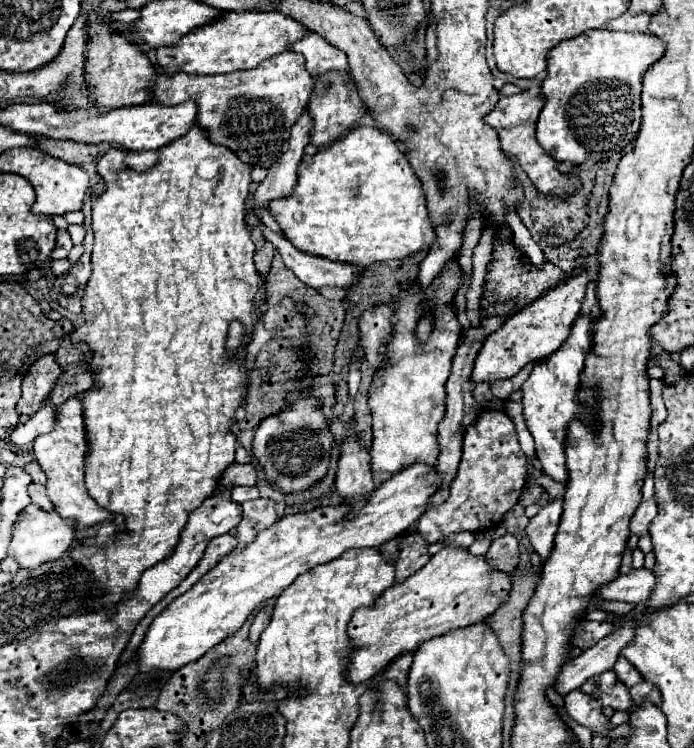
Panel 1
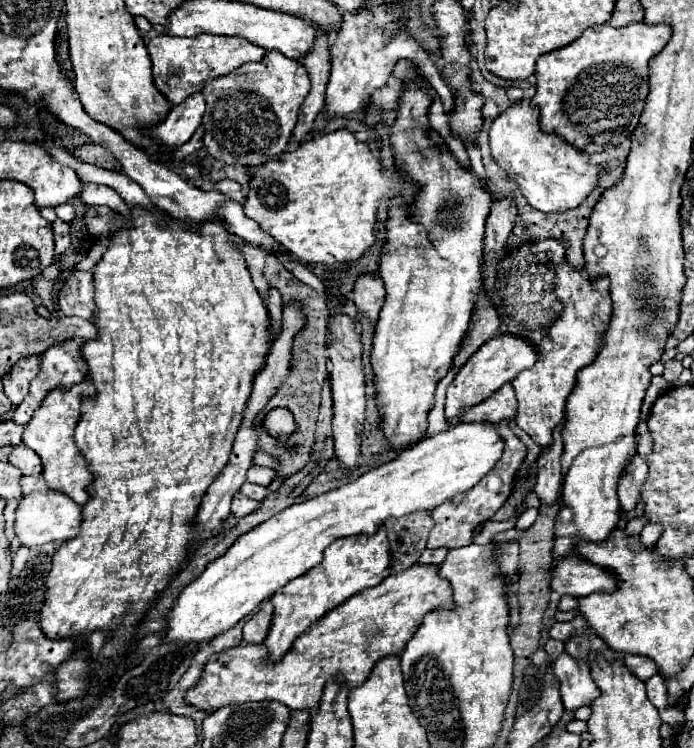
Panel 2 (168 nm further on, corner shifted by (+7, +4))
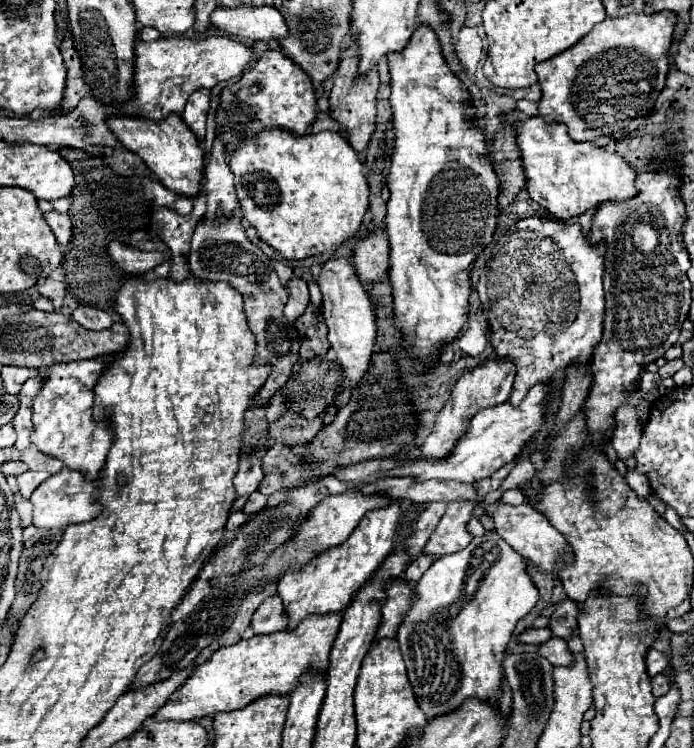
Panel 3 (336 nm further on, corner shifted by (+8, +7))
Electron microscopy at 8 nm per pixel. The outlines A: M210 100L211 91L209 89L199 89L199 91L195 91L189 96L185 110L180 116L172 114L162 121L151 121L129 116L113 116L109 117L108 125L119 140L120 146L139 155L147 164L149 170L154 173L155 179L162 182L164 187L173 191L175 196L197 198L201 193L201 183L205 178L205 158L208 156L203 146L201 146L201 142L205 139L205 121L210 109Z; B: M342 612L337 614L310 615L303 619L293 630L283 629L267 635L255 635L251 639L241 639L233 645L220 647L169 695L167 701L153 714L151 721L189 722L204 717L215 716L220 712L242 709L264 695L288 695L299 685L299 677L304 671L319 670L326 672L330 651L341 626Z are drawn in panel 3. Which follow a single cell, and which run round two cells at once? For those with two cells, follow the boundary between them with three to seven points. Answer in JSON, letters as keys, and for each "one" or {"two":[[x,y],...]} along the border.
{"A":{"two":[[180,115],[182,121],[200,142]]},"B":"one"}

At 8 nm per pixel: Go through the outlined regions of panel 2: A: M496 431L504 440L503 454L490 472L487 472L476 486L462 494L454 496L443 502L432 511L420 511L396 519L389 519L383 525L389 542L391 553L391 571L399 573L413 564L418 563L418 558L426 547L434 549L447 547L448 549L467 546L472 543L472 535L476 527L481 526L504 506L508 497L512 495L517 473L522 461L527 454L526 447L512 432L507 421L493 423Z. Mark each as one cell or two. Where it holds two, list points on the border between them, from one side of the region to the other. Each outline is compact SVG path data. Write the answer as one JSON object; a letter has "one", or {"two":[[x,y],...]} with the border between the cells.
{"A":{"two":[[431,511],[432,524],[426,539],[427,546]]}}

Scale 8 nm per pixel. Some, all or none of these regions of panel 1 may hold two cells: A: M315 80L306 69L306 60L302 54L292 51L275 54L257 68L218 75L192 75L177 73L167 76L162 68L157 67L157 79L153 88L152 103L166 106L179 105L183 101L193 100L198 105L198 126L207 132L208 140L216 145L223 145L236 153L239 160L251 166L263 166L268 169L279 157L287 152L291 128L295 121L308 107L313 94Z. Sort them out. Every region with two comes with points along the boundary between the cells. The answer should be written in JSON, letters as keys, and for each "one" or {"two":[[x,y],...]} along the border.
{"A":"one"}

